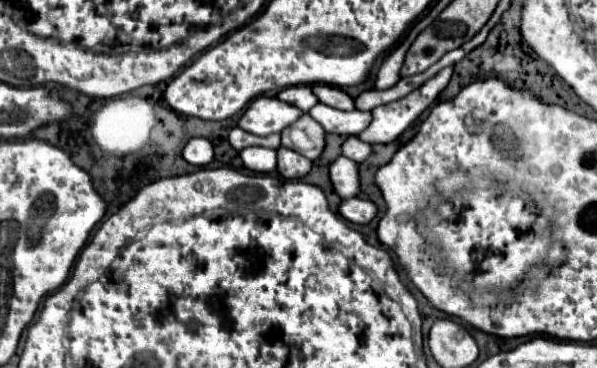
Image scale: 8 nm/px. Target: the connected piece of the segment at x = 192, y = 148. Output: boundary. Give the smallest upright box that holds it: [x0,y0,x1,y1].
[182,138,214,166]

